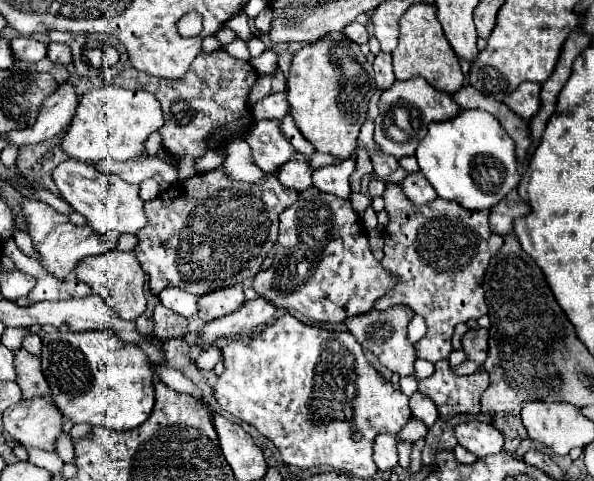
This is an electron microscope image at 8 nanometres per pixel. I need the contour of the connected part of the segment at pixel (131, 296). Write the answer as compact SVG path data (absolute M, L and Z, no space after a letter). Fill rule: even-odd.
M108 250L106 254L88 256L74 268L76 278L86 282L94 294L98 294L120 318L134 320L146 310L146 296L144 296L144 282L146 274L140 268L140 262L134 258L132 252Z

